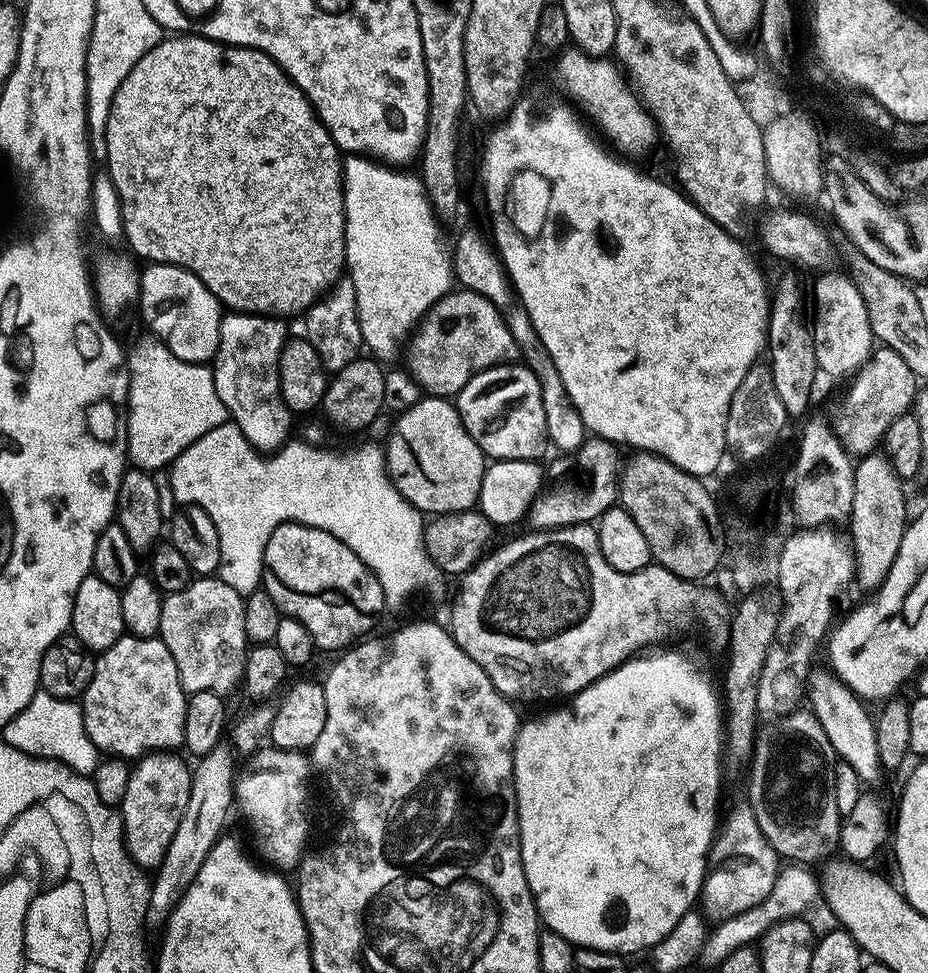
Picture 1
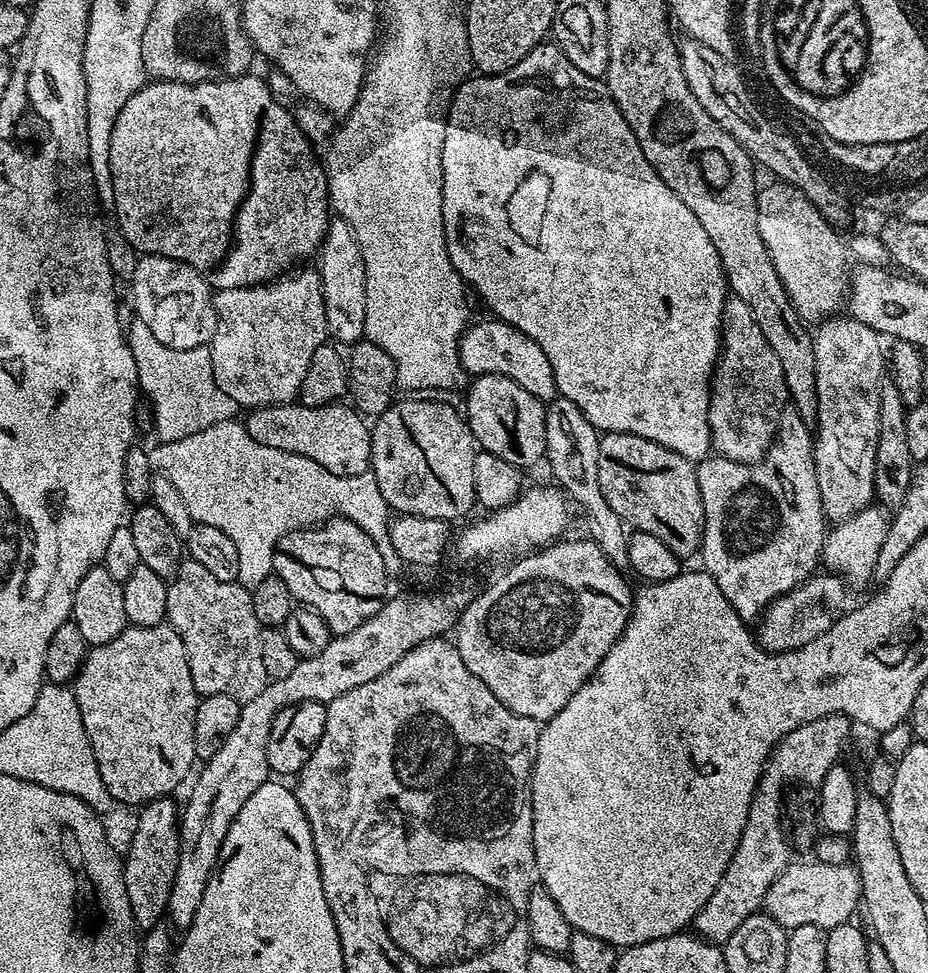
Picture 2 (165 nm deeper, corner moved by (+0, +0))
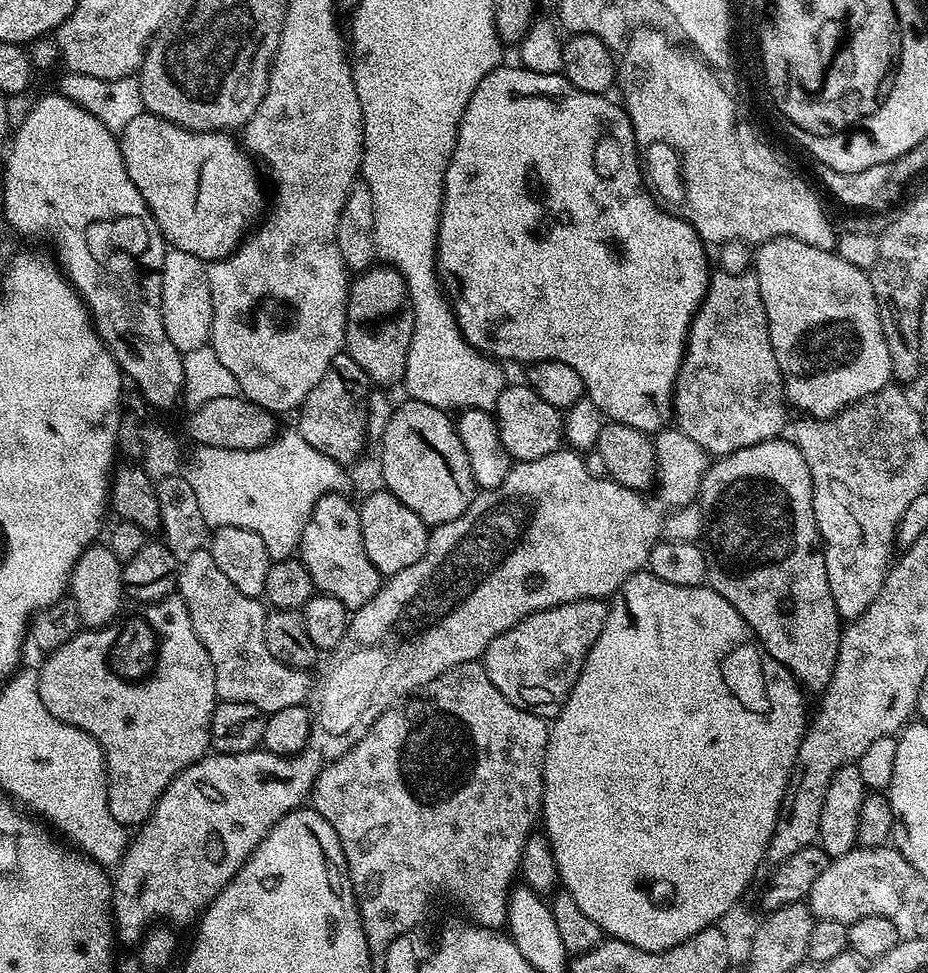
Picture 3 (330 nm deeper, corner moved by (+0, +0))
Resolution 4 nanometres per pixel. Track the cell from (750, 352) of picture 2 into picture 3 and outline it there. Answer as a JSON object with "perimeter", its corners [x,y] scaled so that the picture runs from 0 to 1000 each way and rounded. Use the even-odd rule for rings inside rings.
{"perimeter":[[[809,279],[806,280],[772,280],[766,281],[763,297],[759,303],[759,309],[754,311],[754,317],[748,323],[746,334],[741,340],[741,351],[737,356],[737,367],[733,373],[733,379],[728,385],[728,399],[724,402],[724,421],[726,424],[727,439],[732,440],[735,446],[739,446],[739,450],[744,450],[748,454],[752,454],[752,458],[763,466],[764,470],[775,471],[784,469],[791,462],[800,462],[804,458],[813,458],[817,454],[825,454],[827,452],[835,452],[842,447],[841,444],[850,435],[849,423],[851,424],[851,416],[845,405],[845,387],[841,385],[838,380],[838,368],[834,368],[834,360],[830,351],[830,343],[828,342],[828,328],[825,327],[825,319],[821,310],[821,302],[817,294],[817,286]]]}

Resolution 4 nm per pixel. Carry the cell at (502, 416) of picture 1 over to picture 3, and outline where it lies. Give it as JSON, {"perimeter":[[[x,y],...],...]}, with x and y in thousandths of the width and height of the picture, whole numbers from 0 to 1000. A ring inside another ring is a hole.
{"perimeter":[[[548,394],[541,401],[541,409],[537,409],[532,427],[537,446],[541,446],[541,458],[545,458],[545,462],[552,469],[553,474],[564,475],[584,471],[588,467],[600,464],[608,452],[608,430],[605,420],[593,417],[593,413],[588,413],[588,409],[580,409],[580,405],[568,394]]]}

